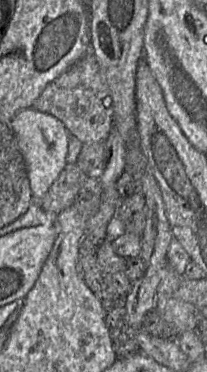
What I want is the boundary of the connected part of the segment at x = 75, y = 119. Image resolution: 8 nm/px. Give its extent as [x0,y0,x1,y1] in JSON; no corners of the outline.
[32,51,114,144]

